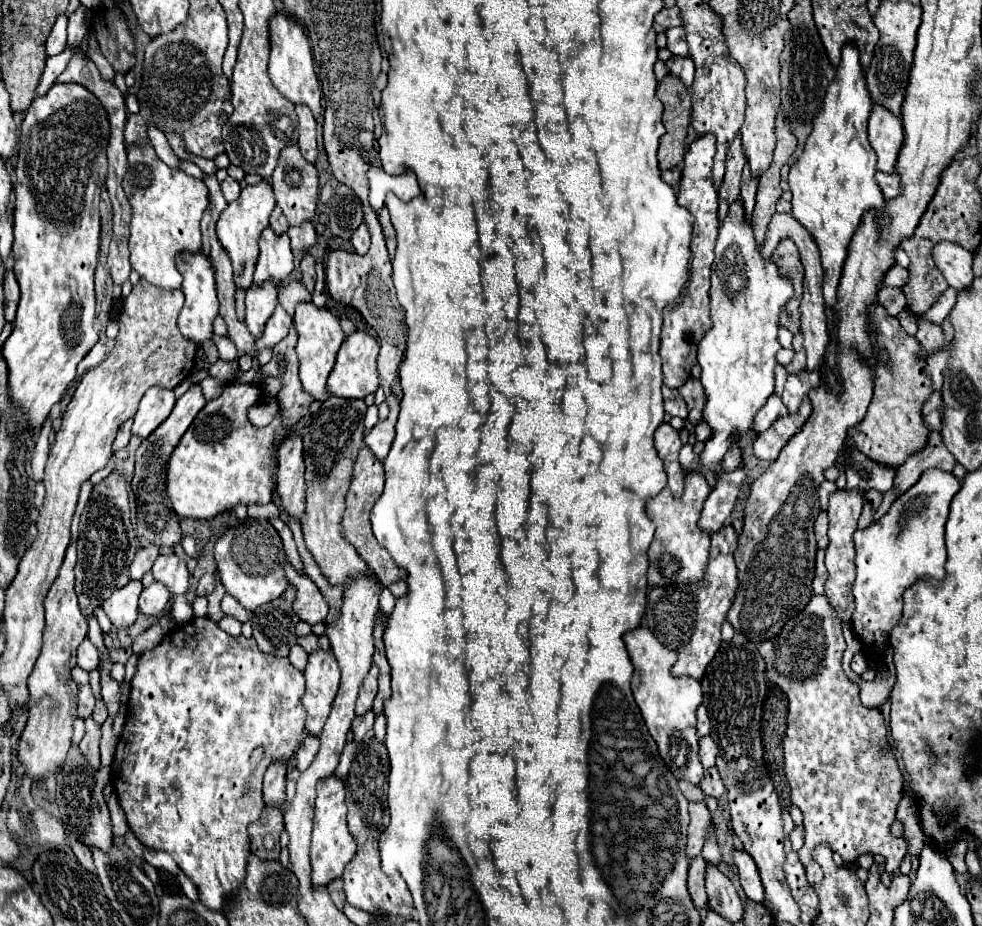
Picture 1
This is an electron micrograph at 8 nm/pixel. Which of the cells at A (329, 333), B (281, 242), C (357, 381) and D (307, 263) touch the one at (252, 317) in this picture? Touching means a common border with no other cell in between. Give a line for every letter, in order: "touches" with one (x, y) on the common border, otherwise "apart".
A: apart
B: touches (266, 281)
C: apart
D: apart

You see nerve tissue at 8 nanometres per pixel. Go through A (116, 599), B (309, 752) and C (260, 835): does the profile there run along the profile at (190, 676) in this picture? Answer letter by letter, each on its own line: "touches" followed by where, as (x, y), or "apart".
A: apart
B: touches (298, 746)
C: touches (249, 825)

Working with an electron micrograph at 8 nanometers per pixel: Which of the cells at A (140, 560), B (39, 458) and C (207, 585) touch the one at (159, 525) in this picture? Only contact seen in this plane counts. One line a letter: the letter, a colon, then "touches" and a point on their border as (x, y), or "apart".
A: touches (149, 545)
B: apart
C: apart

